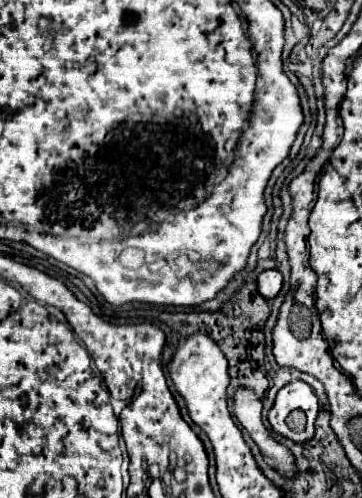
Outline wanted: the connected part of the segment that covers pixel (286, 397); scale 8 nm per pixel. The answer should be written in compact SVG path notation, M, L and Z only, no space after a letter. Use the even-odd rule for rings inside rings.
M291 381L287 383L283 389L279 389L275 403L269 411L269 423L273 427L273 431L281 433L287 439L293 439L297 443L305 443L313 437L313 423L319 411L319 399L315 395L315 391L311 389L311 385L307 385L305 381ZM293 409L303 409L307 413L307 429L303 433L295 433L289 431L285 419Z

